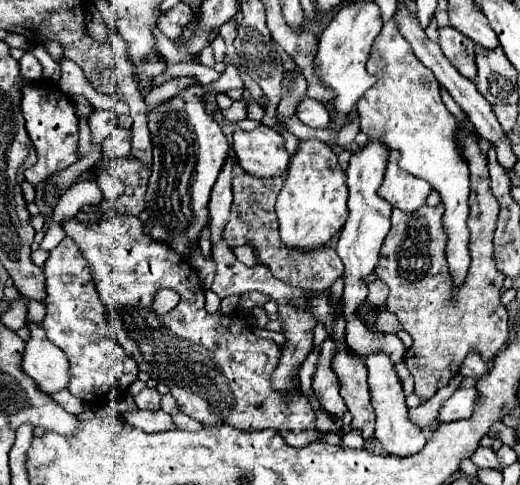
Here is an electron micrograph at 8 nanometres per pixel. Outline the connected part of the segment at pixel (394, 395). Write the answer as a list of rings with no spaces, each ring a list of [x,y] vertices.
[[[378,353],[366,357],[366,367],[368,367],[368,385],[370,385],[370,395],[372,395],[372,407],[376,411],[376,439],[382,443],[384,451],[394,457],[410,457],[412,453],[420,453],[426,445],[424,433],[410,423],[408,419],[408,407],[404,403],[404,393],[400,387],[400,379],[394,371],[392,361]]]

